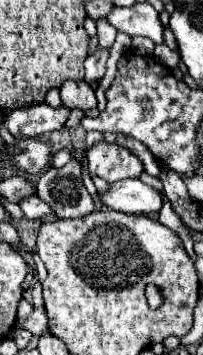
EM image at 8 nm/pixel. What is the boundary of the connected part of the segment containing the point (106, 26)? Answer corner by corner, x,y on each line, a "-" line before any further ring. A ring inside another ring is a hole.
99,18
97,20
97,36
99,36
99,46
107,46
111,48
117,36
117,30
107,22
107,18

